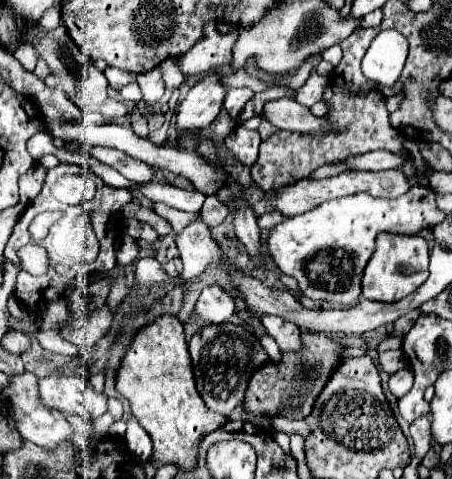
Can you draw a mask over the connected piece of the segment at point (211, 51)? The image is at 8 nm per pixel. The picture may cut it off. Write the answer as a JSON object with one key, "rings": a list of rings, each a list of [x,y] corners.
{"rings":[[[215,22],[206,24],[204,38],[198,44],[194,44],[182,60],[178,58],[180,70],[184,72],[184,76],[194,76],[204,72],[228,74],[234,40],[238,40],[238,30],[222,34],[218,32]]]}

